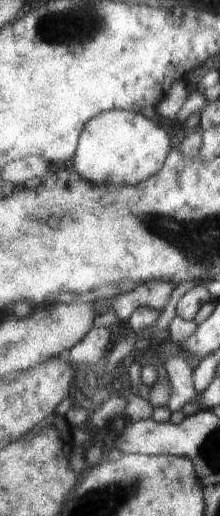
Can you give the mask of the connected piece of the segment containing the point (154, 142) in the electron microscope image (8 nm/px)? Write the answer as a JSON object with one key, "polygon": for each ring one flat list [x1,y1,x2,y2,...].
{"polygon":[[106,111,84,129,75,157,76,169,96,185,132,187,148,181,167,165,172,153,172,137,159,123,134,111]]}

